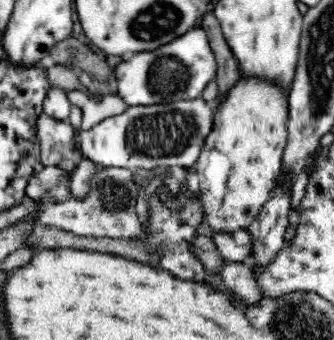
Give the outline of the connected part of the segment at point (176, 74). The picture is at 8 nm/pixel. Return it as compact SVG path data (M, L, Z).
M198 26L156 50L126 56L114 72L117 95L127 107L171 104L199 98L210 80L216 78L217 60L207 34Z

